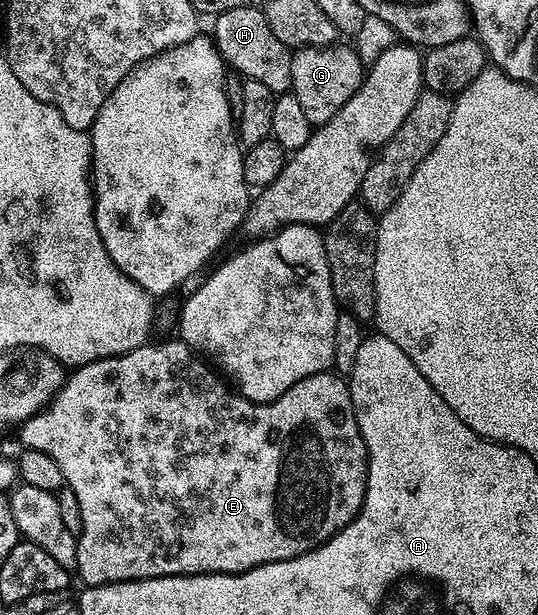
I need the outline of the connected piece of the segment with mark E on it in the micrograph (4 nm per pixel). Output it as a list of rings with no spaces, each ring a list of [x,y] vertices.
[[[176,338],[164,340],[161,344],[149,342],[121,356],[107,356],[73,367],[56,396],[19,425],[18,432],[25,449],[33,448],[58,462],[64,484],[74,490],[74,498],[78,498],[82,530],[76,537],[78,558],[74,572],[80,575],[84,586],[119,584],[122,580],[152,580],[156,576],[235,574],[249,572],[251,568],[270,562],[289,560],[325,544],[334,533],[345,528],[360,512],[366,494],[368,451],[354,414],[348,381],[343,375],[332,370],[310,374],[310,378],[294,382],[294,386],[290,386],[290,390],[277,400],[256,404],[229,387],[199,355]]]

